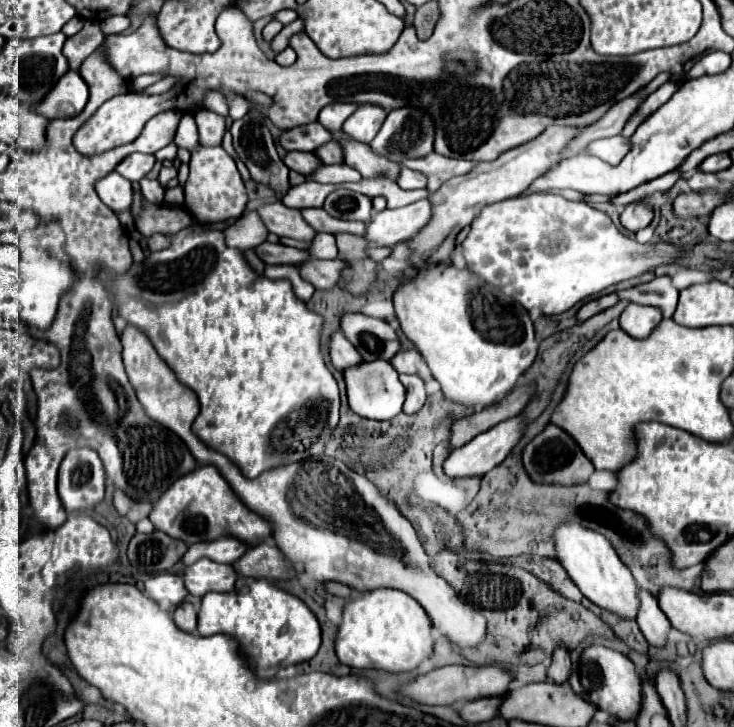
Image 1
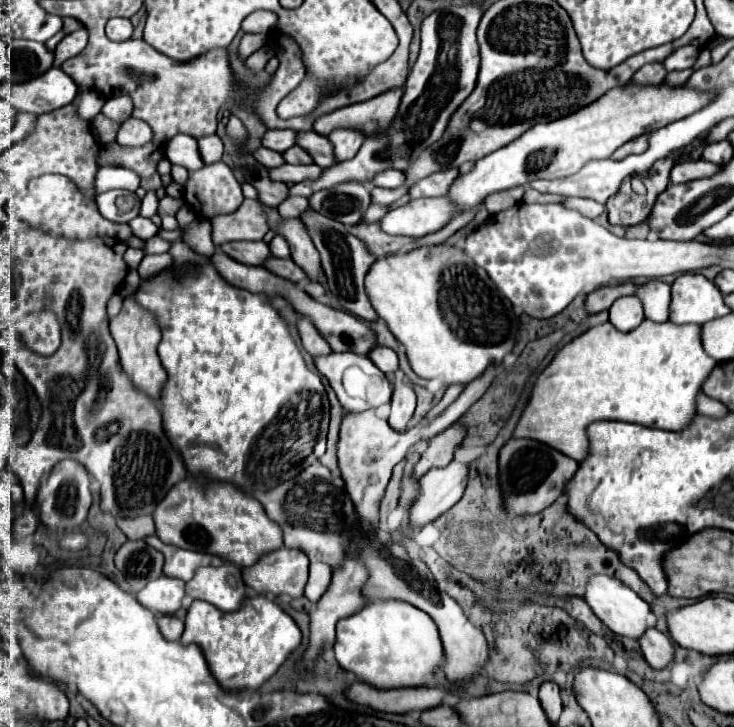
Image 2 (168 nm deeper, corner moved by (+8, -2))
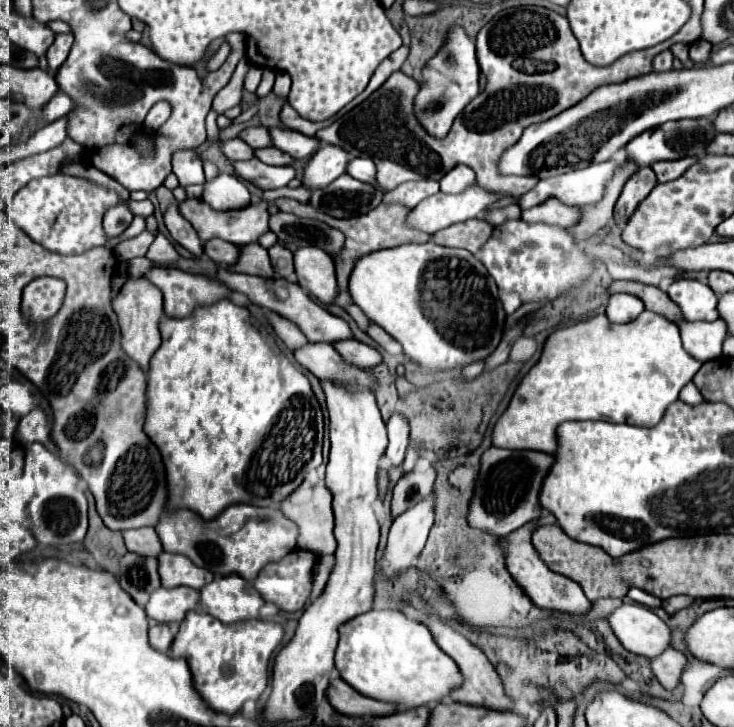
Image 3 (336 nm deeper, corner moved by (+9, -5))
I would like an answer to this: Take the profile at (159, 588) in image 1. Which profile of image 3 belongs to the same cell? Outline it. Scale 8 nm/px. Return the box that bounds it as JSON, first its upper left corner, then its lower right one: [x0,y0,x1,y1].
[146,586,198,622]

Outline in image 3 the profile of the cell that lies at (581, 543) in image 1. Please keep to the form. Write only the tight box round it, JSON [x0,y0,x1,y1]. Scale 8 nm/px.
[608,604,670,658]

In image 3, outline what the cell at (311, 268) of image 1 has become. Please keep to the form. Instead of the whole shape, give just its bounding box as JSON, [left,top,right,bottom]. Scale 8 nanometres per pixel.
[230,244,274,278]

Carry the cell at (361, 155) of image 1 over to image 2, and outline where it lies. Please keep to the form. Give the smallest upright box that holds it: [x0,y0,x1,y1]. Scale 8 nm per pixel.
[297,131,335,167]

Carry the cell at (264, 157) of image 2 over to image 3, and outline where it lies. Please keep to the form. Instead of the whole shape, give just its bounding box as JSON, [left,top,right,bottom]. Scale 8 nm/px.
[222,138,254,160]

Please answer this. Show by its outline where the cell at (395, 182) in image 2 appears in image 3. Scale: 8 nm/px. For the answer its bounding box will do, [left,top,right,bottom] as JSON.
[348,158,376,184]

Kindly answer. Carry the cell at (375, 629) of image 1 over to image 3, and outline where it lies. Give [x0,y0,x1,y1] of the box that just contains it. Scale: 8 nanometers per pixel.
[336,610,460,710]

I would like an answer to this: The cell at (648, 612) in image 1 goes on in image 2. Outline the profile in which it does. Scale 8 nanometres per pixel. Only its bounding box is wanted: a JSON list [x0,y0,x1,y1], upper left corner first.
[641,629,675,669]

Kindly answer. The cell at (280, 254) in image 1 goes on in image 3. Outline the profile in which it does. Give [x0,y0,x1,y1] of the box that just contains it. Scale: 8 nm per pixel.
[204,238,240,266]

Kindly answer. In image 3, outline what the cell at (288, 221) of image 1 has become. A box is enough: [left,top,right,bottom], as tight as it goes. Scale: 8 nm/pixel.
[294,246,338,304]

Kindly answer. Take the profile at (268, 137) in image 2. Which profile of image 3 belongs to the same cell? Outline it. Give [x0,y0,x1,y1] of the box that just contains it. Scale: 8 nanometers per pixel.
[240,126,272,150]

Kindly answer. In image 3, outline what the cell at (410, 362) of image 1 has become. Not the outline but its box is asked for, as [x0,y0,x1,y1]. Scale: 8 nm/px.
[334,340,382,370]

